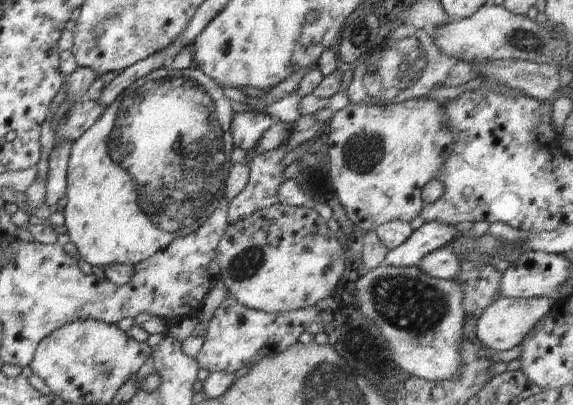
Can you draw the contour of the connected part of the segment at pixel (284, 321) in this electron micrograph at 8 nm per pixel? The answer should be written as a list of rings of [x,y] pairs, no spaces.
[[[229,295],[206,324],[208,330],[195,361],[199,368],[210,373],[234,374],[240,368],[255,365],[266,352],[279,353],[298,343],[300,334],[306,332],[312,323],[322,323],[320,314],[315,306],[283,313],[267,313],[249,309]]]

